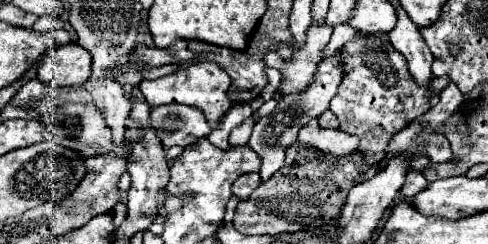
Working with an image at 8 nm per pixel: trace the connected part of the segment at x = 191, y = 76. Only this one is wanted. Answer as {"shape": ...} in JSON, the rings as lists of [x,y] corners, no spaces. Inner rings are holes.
{"shape":[[[199,62],[199,64],[193,64],[193,66],[181,68],[173,74],[169,74],[169,76],[161,76],[157,80],[143,80],[139,84],[139,90],[143,92],[145,100],[151,106],[177,102],[177,104],[191,104],[195,108],[201,108],[209,126],[215,128],[219,118],[231,108],[231,102],[229,102],[229,96],[227,96],[229,84],[231,84],[231,78],[219,66],[215,66],[213,62]]]}

